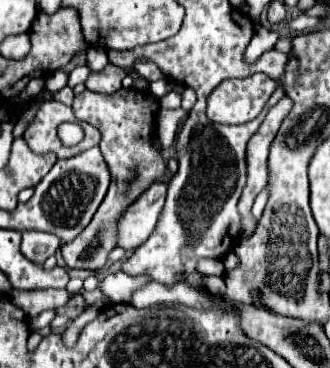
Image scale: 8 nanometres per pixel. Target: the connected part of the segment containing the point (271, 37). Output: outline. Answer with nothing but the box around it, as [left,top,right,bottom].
[247,28,281,62]

